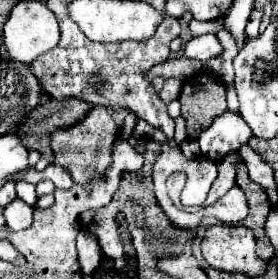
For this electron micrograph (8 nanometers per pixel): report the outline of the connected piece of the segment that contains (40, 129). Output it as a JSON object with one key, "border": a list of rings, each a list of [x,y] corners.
{"border":[[[50,96],[42,98],[42,104],[30,112],[28,120],[18,128],[18,138],[22,140],[28,150],[40,150],[42,158],[46,158],[50,164],[54,162],[54,154],[50,148],[50,134],[60,128],[70,128],[78,124],[86,114],[90,106],[82,100],[66,100],[58,102]]]}

